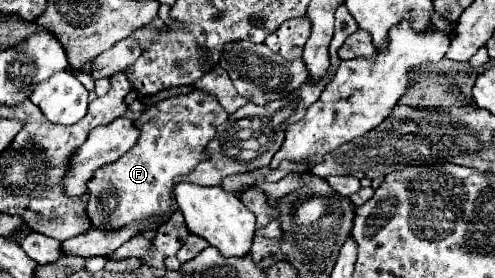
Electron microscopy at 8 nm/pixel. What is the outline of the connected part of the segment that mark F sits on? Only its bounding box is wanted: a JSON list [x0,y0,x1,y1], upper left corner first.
[88,90,228,234]

